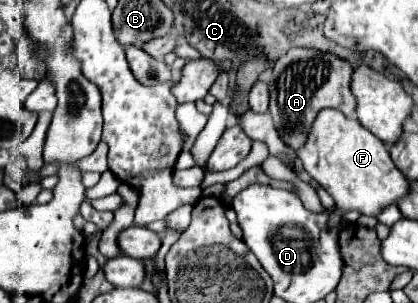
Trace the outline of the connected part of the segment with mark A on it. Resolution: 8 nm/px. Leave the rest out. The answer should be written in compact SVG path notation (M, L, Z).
M291 48L275 62L269 82L269 112L287 146L299 150L305 144L311 124L323 108L335 108L349 118L355 118L355 96L349 90L351 74L353 68L345 58L339 58L337 54L315 52L313 48Z

